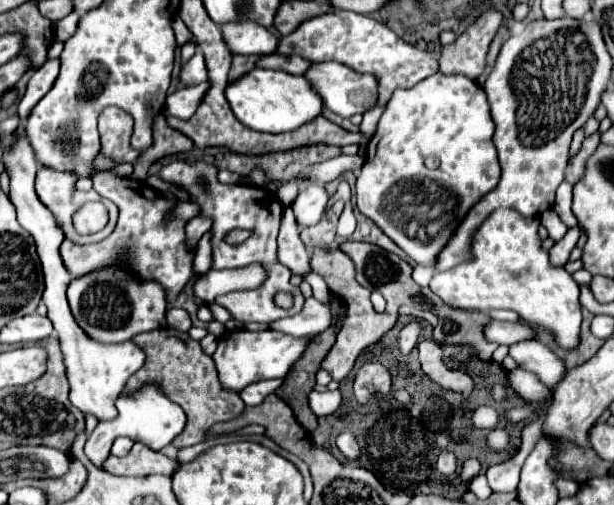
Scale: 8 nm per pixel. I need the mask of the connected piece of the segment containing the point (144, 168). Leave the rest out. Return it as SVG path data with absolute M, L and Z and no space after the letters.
M158 116L154 120L154 142L152 146L144 152L144 156L140 158L140 162L134 164L134 174L132 178L136 180L146 180L148 176L148 168L164 158L164 156L172 156L172 154L180 154L180 152L190 152L194 146L192 146L192 140L180 132L176 132L174 128L168 126L166 130L166 118L164 116Z

